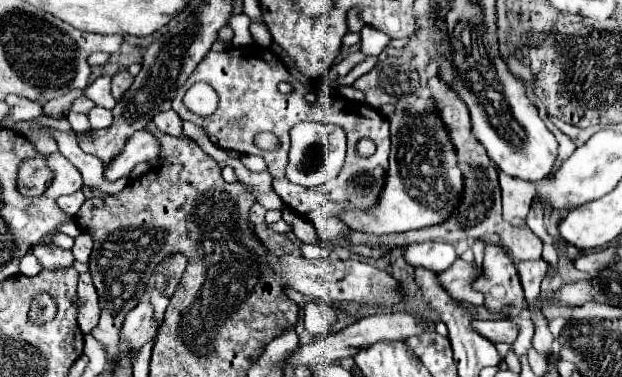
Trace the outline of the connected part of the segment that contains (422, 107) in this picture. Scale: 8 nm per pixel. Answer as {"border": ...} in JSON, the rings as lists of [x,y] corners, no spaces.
{"border":[[[404,97],[396,103],[396,111],[388,117],[390,121],[390,169],[386,187],[380,195],[374,211],[346,211],[342,213],[342,221],[350,225],[354,231],[384,235],[384,233],[404,233],[414,229],[432,227],[444,223],[458,207],[458,199],[462,199],[462,173],[458,171],[458,155],[454,155],[454,145],[446,133],[446,125],[438,119],[438,109],[434,107],[434,99],[430,97]]]}

